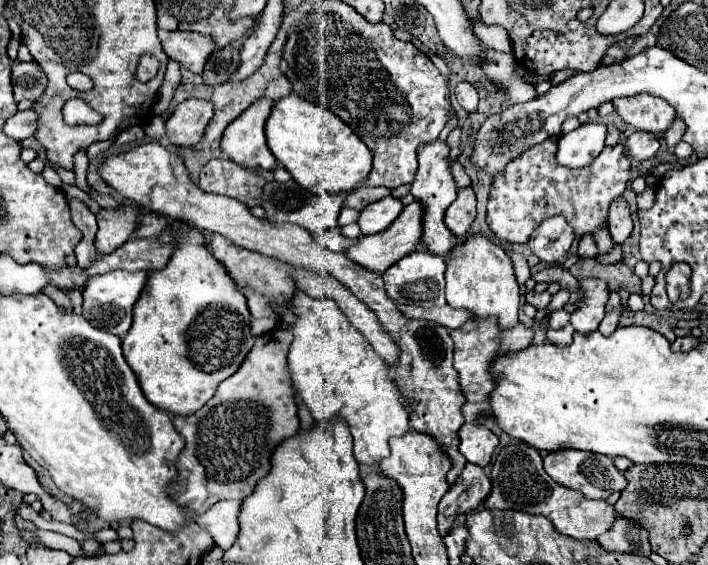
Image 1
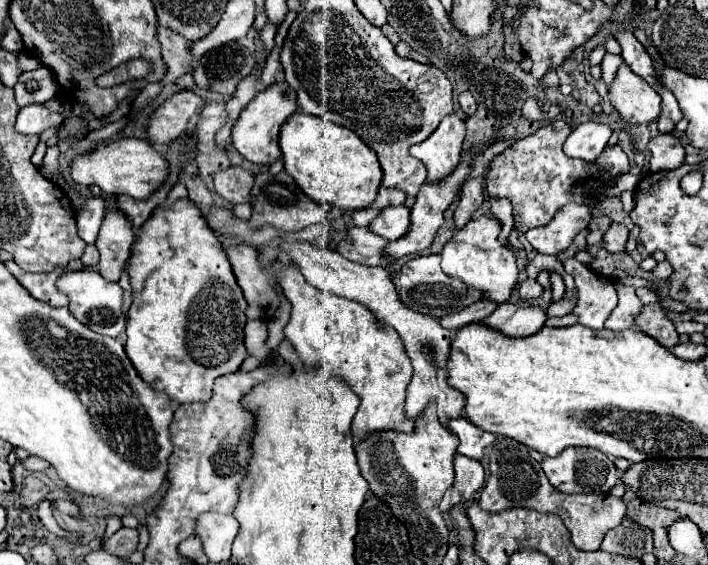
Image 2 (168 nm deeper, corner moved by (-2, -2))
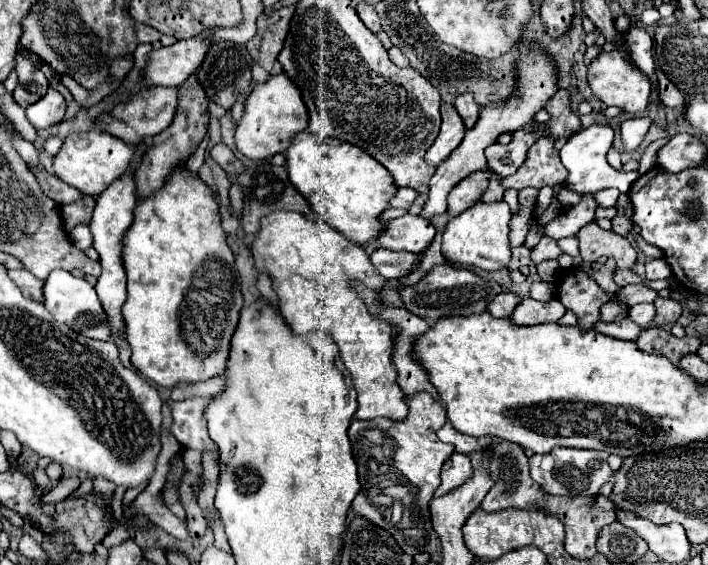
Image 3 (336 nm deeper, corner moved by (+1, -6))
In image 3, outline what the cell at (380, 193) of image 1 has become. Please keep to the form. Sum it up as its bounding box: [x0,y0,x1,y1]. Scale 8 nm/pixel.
[390,187,416,209]

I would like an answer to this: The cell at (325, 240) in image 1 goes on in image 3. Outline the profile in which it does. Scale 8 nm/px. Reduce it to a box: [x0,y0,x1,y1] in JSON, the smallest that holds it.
[368,247,416,279]

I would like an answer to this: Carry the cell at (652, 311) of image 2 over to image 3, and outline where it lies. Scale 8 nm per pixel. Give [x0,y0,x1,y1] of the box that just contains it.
[652,297,682,327]

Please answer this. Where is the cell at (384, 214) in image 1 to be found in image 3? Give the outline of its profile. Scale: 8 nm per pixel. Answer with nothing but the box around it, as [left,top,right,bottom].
[376,213,436,253]

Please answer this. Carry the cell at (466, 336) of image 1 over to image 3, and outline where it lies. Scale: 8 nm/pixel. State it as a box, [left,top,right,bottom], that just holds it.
[508,299,566,327]

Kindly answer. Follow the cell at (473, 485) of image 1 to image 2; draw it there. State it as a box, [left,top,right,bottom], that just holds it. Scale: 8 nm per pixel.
[441,455,485,511]

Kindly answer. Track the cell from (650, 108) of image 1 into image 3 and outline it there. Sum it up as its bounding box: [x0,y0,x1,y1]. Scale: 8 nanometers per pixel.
[588,51,650,115]

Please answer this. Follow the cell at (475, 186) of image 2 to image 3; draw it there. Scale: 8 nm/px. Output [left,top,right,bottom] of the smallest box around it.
[448,171,490,217]

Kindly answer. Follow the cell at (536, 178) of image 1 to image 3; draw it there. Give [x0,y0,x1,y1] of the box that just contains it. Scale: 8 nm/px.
[500,137,568,189]

